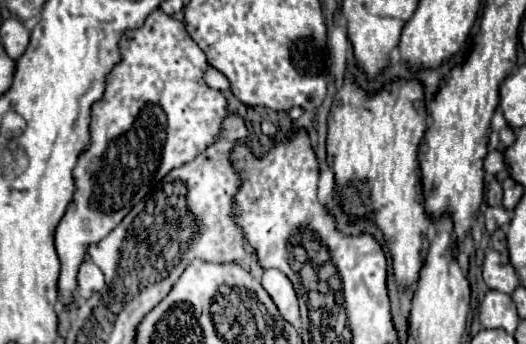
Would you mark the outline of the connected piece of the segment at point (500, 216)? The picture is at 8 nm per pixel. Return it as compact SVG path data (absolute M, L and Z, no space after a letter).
M488 206L484 212L486 218L486 232L492 234L496 228L504 228L510 222L508 212L502 206Z

